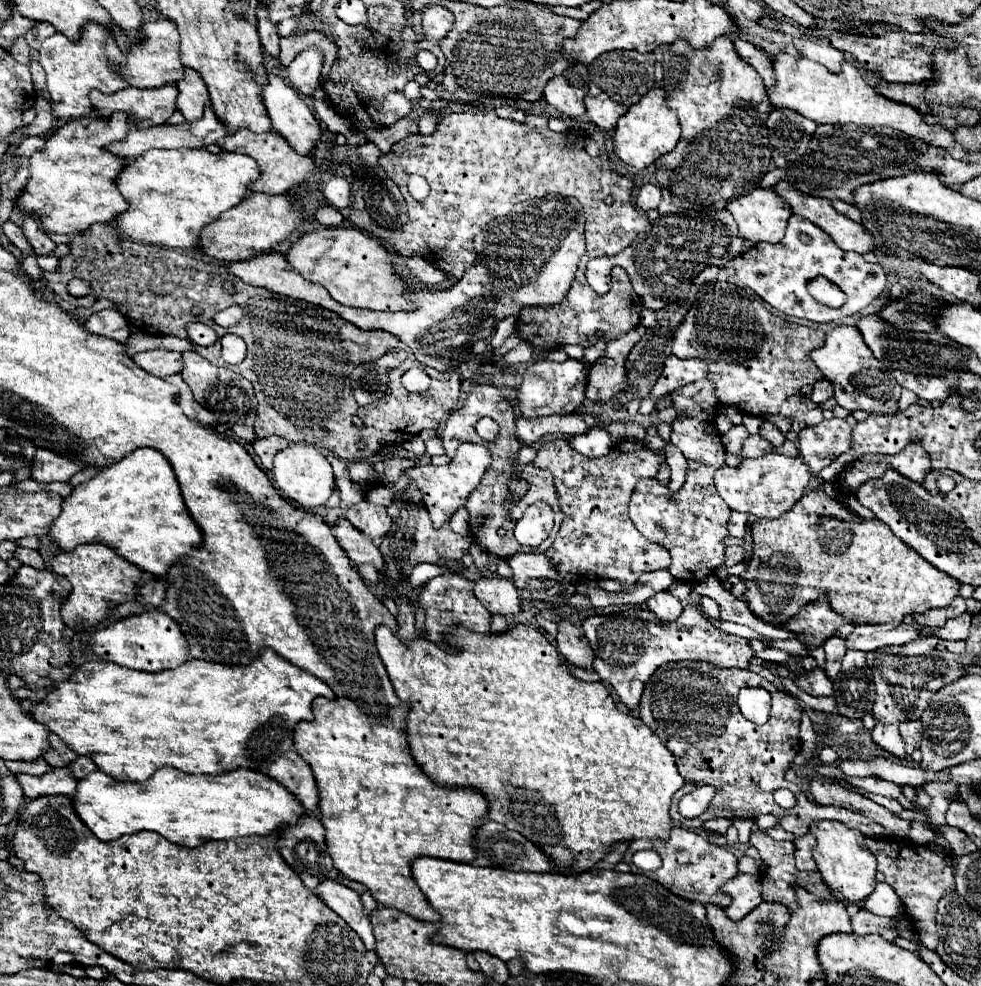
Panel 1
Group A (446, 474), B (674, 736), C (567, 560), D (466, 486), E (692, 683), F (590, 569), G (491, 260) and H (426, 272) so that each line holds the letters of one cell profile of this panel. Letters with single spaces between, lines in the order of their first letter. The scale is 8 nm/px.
A D
B E
C F
G
H

